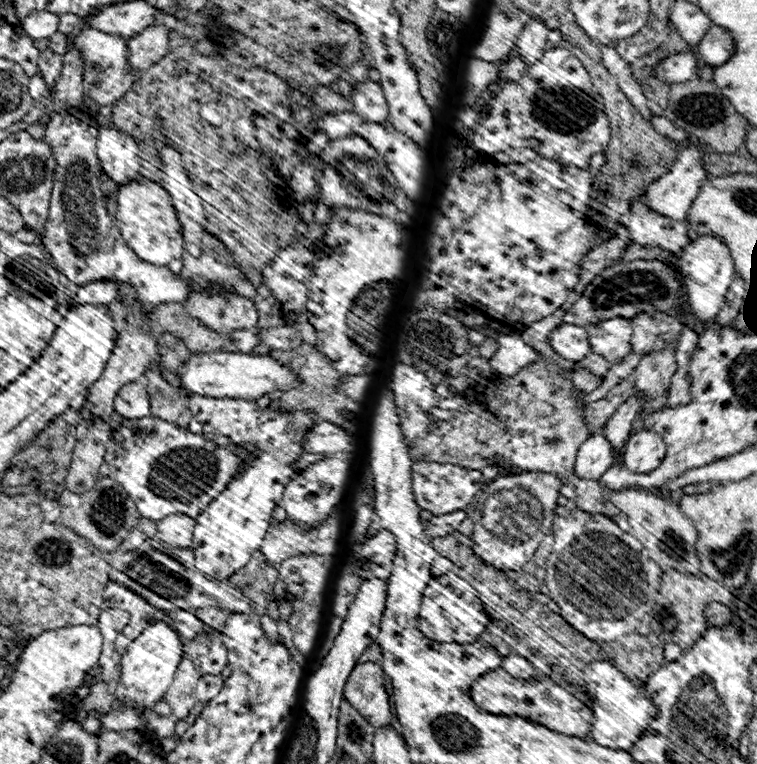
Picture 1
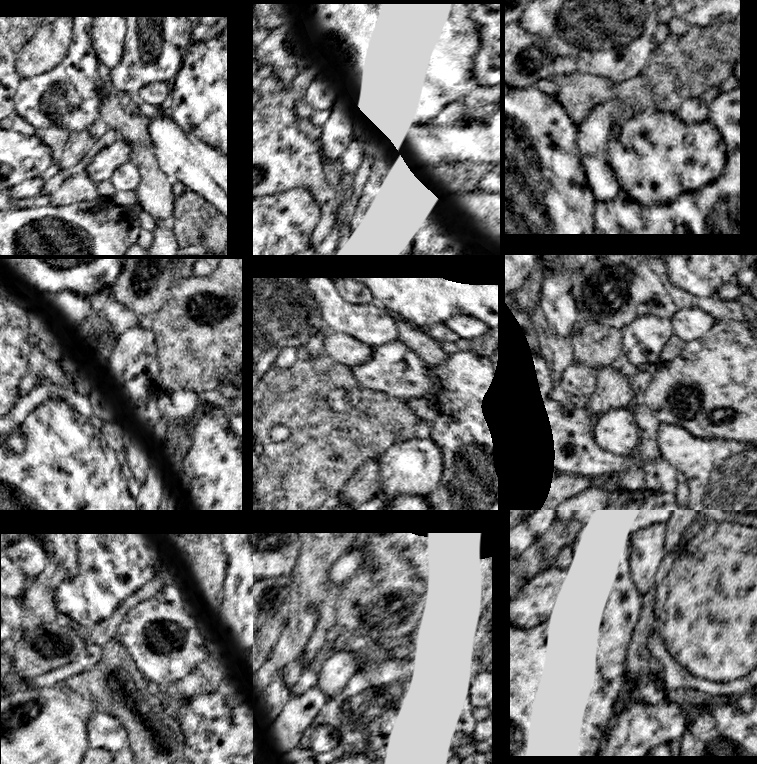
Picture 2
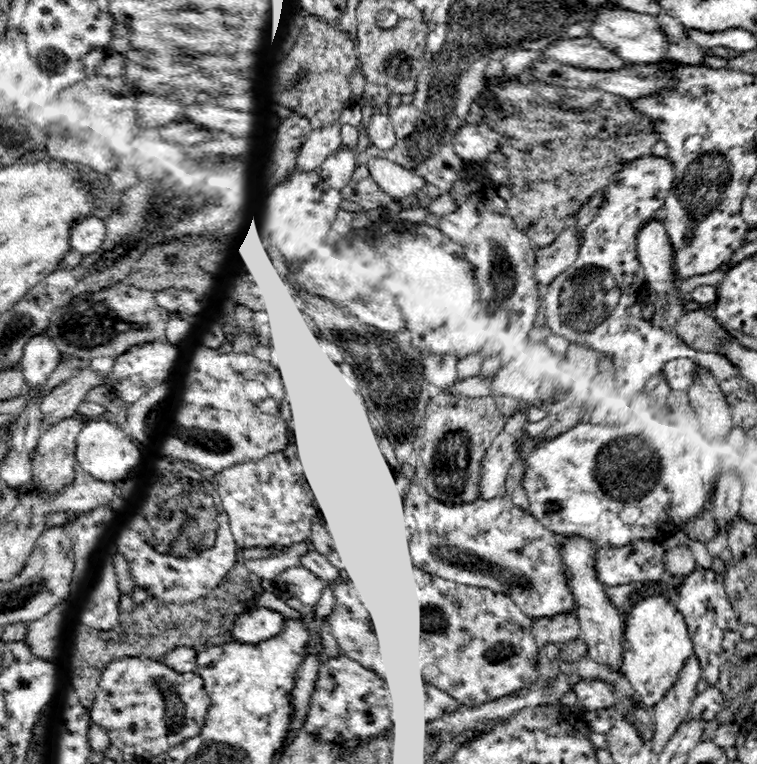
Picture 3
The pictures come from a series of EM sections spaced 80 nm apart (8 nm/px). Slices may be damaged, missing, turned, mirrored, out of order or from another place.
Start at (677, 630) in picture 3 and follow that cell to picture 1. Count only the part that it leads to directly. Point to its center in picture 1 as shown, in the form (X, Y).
(148, 664)

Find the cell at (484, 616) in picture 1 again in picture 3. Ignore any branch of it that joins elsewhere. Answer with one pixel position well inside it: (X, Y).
(260, 624)

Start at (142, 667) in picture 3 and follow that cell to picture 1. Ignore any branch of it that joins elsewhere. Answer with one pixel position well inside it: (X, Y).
(552, 705)

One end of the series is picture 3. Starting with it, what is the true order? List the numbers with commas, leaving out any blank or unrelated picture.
3, 2, 1

